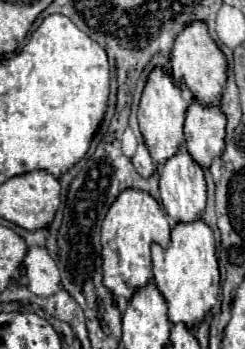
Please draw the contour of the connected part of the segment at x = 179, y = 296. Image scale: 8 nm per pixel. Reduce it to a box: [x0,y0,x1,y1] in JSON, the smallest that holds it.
[152,219,220,331]

